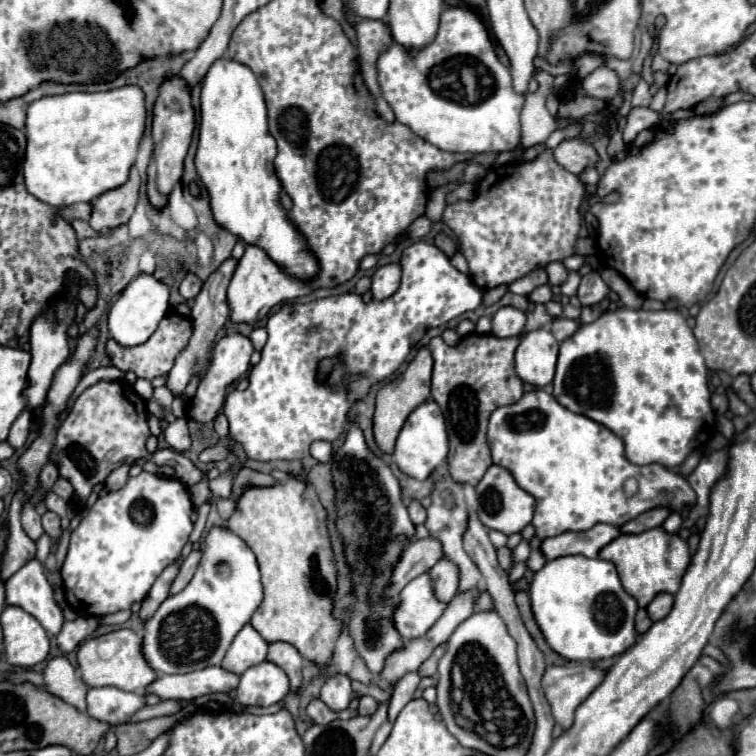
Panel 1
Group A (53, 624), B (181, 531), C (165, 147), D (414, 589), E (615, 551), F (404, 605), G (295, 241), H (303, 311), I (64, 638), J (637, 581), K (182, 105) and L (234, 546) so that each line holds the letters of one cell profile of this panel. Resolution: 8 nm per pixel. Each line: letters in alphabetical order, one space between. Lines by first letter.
A
B
C K
D F
E J
G
H
I
L

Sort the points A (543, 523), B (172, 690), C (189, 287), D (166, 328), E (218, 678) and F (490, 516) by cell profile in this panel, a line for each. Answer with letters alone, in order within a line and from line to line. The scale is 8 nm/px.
A
B E
C
D
F

